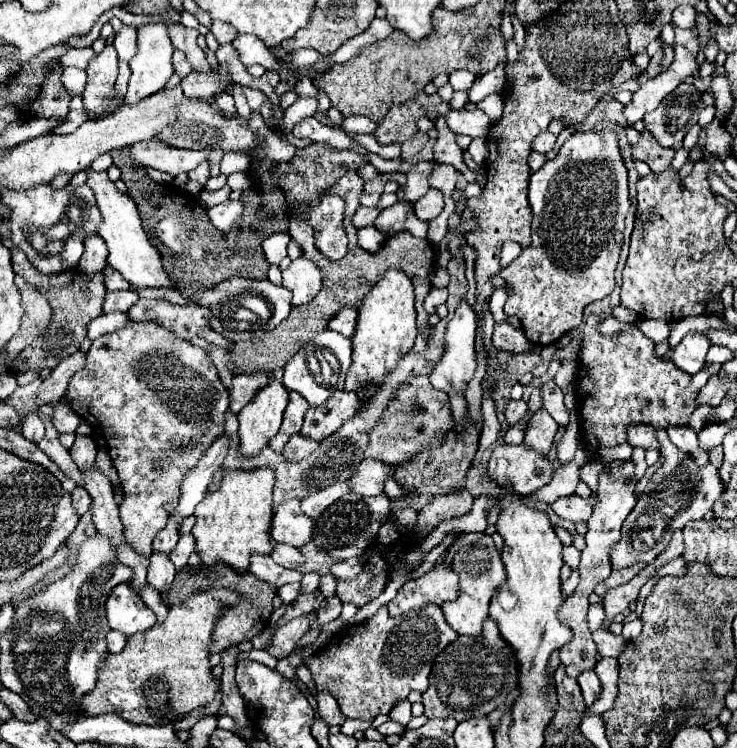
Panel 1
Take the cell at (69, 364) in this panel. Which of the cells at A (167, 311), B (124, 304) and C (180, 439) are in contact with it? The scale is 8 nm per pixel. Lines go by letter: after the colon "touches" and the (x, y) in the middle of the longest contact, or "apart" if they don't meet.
A: apart
B: apart
C: touches (72, 376)

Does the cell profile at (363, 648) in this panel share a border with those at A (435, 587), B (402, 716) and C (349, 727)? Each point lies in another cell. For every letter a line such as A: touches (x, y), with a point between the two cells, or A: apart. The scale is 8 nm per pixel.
A: touches (415, 609)
B: touches (396, 704)
C: touches (359, 719)

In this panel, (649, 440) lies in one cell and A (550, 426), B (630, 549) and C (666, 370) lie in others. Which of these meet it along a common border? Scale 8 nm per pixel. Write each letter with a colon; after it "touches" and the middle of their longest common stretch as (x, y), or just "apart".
A: apart
B: touches (658, 439)
C: touches (635, 425)

